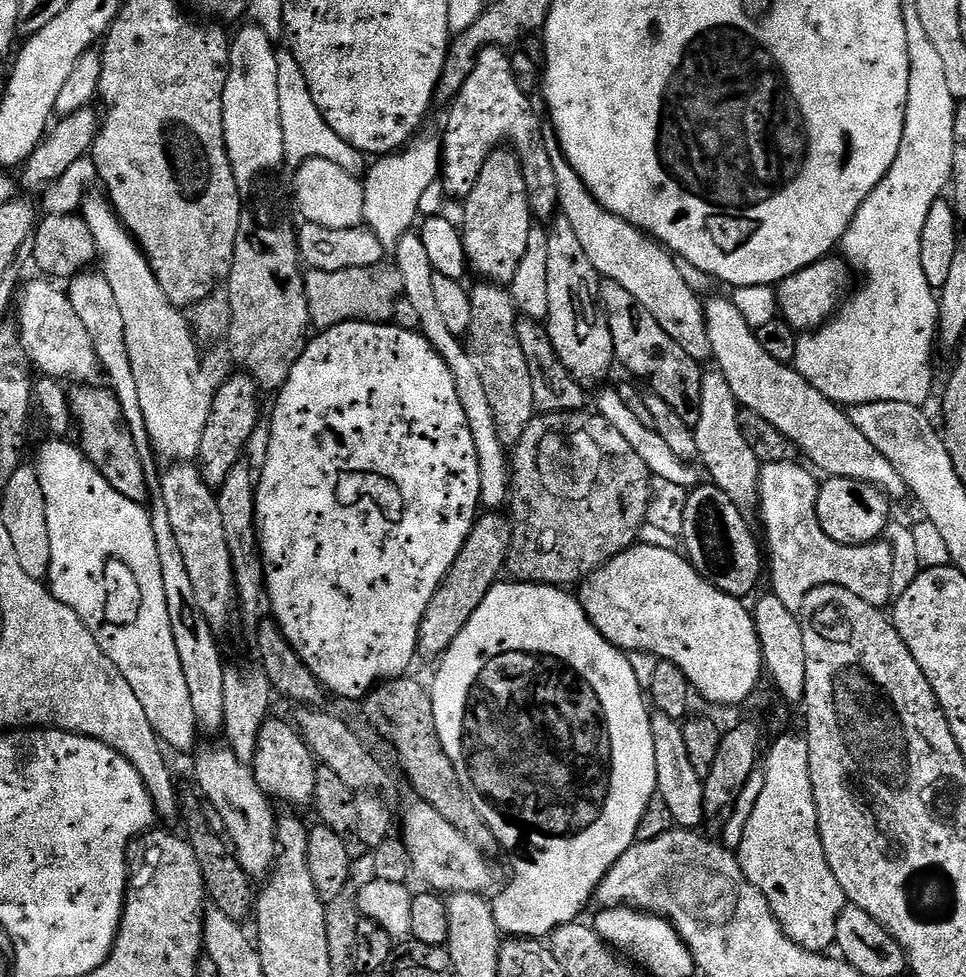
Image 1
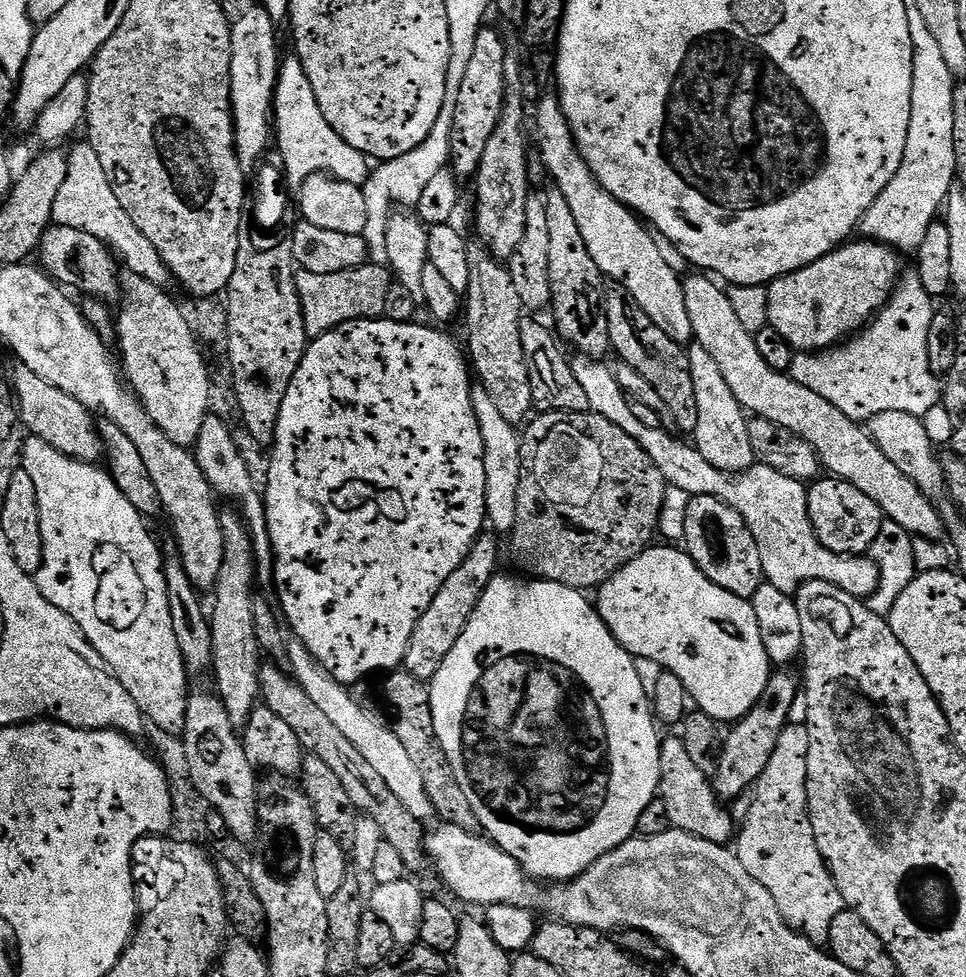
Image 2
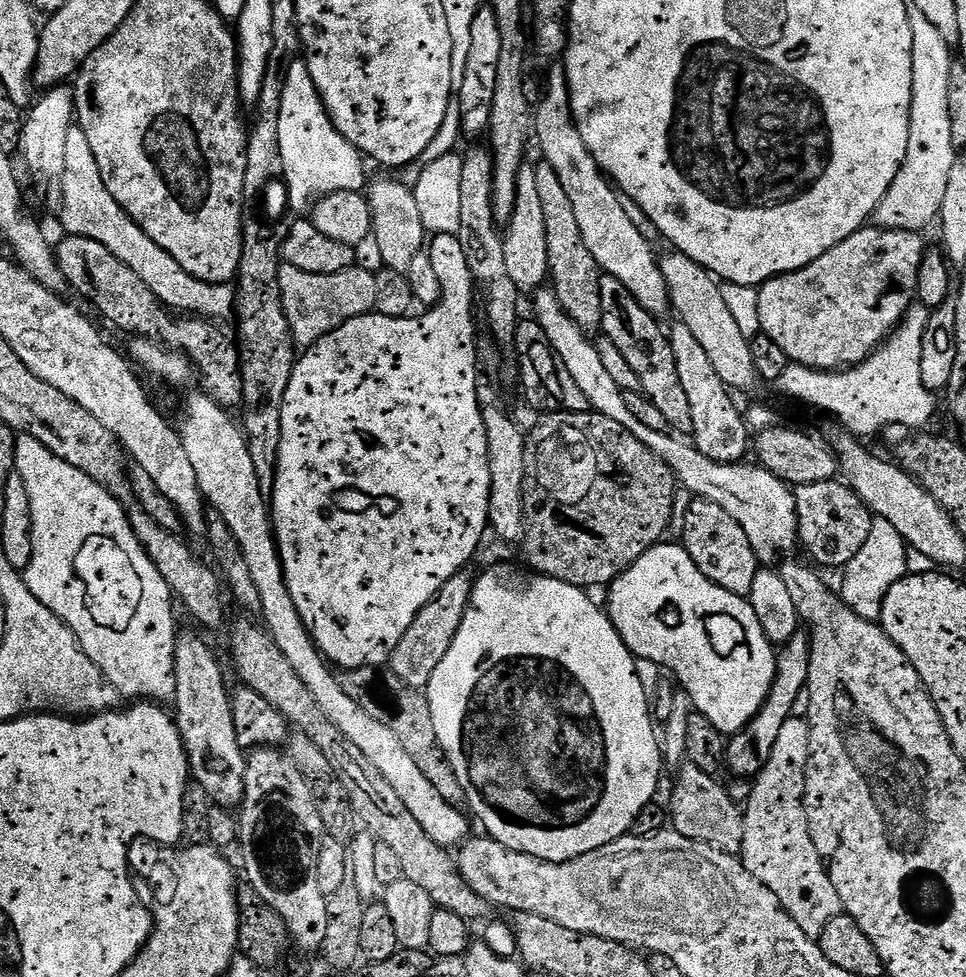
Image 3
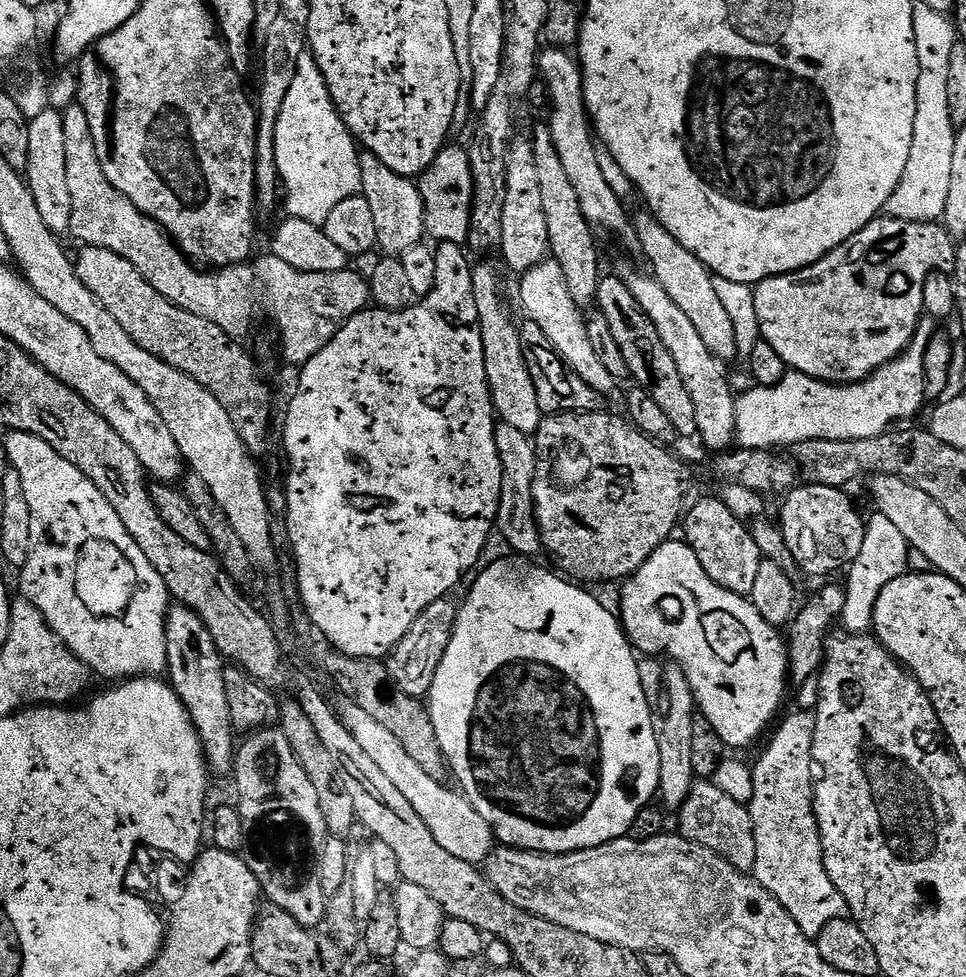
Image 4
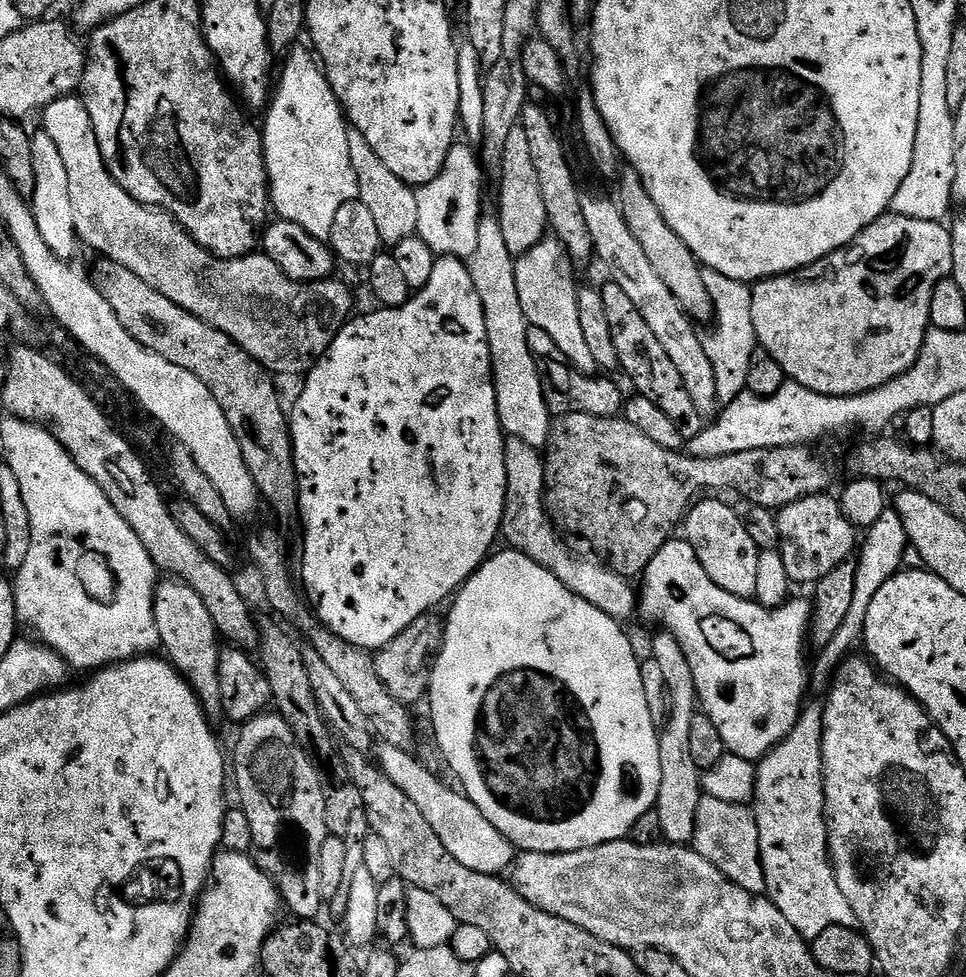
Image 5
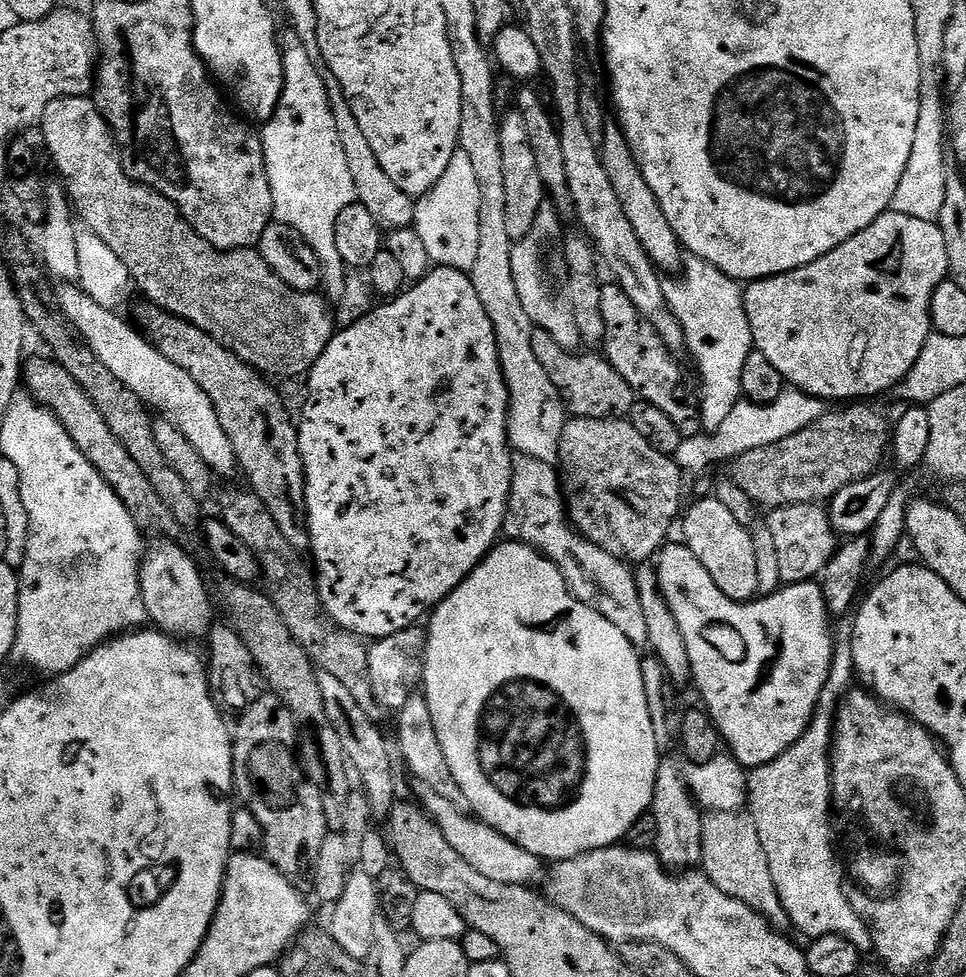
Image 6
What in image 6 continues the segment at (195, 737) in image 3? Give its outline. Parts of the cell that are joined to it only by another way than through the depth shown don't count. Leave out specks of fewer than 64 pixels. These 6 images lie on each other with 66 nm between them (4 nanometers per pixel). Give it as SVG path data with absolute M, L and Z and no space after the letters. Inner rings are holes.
M160 542L157 548L143 553L140 561L142 602L148 611L148 620L156 623L153 625L159 631L181 642L203 641L214 623L214 600L195 562L172 543L176 542Z

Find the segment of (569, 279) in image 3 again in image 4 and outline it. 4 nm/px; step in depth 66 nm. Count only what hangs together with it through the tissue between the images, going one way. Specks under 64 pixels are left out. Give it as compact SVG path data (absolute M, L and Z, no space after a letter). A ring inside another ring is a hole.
M540 122L540 125L530 133L530 139L542 193L542 211L546 214L548 251L551 259L556 260L562 270L562 278L566 290L570 292L570 298L582 310L591 309L596 302L596 291L602 275L600 252L596 249L597 233L582 214L582 206L578 206L578 194L575 193L574 186L571 185L570 178L562 167L558 150L554 150L554 138L550 134L547 123Z

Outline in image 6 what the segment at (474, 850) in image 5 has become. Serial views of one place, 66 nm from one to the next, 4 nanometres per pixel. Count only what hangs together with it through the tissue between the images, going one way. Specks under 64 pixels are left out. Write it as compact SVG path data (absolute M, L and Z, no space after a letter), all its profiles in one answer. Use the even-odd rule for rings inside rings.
M424 790L421 793L418 797L419 803L432 817L438 830L442 830L446 842L450 842L450 846L454 846L454 850L458 850L458 855L468 865L474 866L474 870L478 870L482 878L490 878L494 882L506 882L506 886L536 886L539 885L539 880L541 883L546 874L546 864L539 856L530 854L530 850L522 850L522 846L518 846L510 838L485 824L483 820L473 818L467 811L459 812L449 797L439 796L431 790Z

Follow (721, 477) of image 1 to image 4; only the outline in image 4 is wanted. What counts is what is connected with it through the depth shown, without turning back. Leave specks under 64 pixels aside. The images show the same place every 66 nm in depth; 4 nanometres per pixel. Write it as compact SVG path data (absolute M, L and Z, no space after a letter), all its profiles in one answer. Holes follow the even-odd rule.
M624 264L618 269L618 275L624 284L634 294L638 306L650 318L654 330L658 330L658 338L662 338L662 346L670 350L670 358L674 358L674 366L678 366L678 374L682 374L682 386L690 393L694 401L694 418L698 422L696 431L698 440L708 448L713 448L713 453L719 454L733 447L736 439L736 396L728 385L728 372L725 361L719 360L702 342L698 330L686 318L686 314L662 290L655 276L647 271L636 272L632 264ZM645 272L645 273L644 273Z

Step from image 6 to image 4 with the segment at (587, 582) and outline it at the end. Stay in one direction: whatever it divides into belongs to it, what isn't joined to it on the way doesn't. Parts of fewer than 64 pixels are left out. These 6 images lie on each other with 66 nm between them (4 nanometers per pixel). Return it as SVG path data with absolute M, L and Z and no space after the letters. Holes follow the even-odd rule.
M500 422L496 426L496 445L501 462L501 494L495 527L504 540L517 552L517 557L532 558L542 552L540 531L534 514L534 470L536 469L536 446L533 437L514 426Z

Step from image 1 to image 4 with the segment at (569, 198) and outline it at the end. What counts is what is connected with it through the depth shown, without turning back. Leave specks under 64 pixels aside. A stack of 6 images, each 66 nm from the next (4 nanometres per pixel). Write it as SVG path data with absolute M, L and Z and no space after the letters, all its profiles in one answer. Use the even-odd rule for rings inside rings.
M548 46L536 57L536 66L539 79L542 84L544 80L545 86L548 87L548 100L552 103L552 113L546 117L546 123L554 138L554 150L558 150L562 167L578 194L578 206L582 206L582 214L593 229L605 228L606 231L617 232L620 236L626 235L627 232L629 235L630 216L624 213L625 201L620 200L614 191L610 190L595 158L597 143L590 127L588 111L584 107L583 77L580 75L577 57L571 51Z

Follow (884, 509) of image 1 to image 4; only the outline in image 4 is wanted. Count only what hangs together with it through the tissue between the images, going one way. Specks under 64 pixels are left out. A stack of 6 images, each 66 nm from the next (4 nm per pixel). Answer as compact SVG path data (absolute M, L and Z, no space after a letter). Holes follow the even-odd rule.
M801 483L792 489L783 497L784 509L778 515L778 523L786 546L790 550L790 554L794 558L797 569L808 576L824 576L820 578L828 578L831 572L847 569L854 563L861 553L863 542L863 532L865 527L865 517L860 517L860 512L856 509L854 501L848 497L849 493L842 488L834 486L826 486L825 484Z

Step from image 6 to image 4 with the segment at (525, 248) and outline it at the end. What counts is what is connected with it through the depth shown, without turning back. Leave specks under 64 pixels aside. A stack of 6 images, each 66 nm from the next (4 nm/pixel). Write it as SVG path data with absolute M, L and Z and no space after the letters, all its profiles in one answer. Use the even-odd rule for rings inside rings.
M545 258L538 266L523 273L520 280L520 304L524 307L524 316L534 326L539 326L542 334L550 338L550 346L562 358L562 362L586 386L590 386L601 398L608 398L615 388L618 388L617 381L612 379L610 370L606 370L605 364L592 349L590 338L586 335L586 316L582 309L577 306L570 292L566 290L566 284L562 278L562 270L556 260Z

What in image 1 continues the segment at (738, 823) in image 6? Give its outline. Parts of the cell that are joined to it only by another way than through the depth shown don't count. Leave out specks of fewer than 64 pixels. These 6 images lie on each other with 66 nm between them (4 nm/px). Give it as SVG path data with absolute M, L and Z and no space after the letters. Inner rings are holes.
M653 711L652 733L657 793L666 801L666 807L672 815L672 823L677 829L699 829L704 823L704 781L690 763L690 754L686 754L686 738L681 721Z

